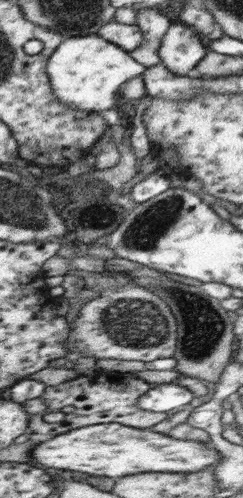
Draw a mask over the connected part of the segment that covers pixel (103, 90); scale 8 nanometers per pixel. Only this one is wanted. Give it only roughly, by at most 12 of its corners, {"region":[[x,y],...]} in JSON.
{"region":[[92,34],[62,41],[46,67],[69,109],[117,109],[146,70]]}

